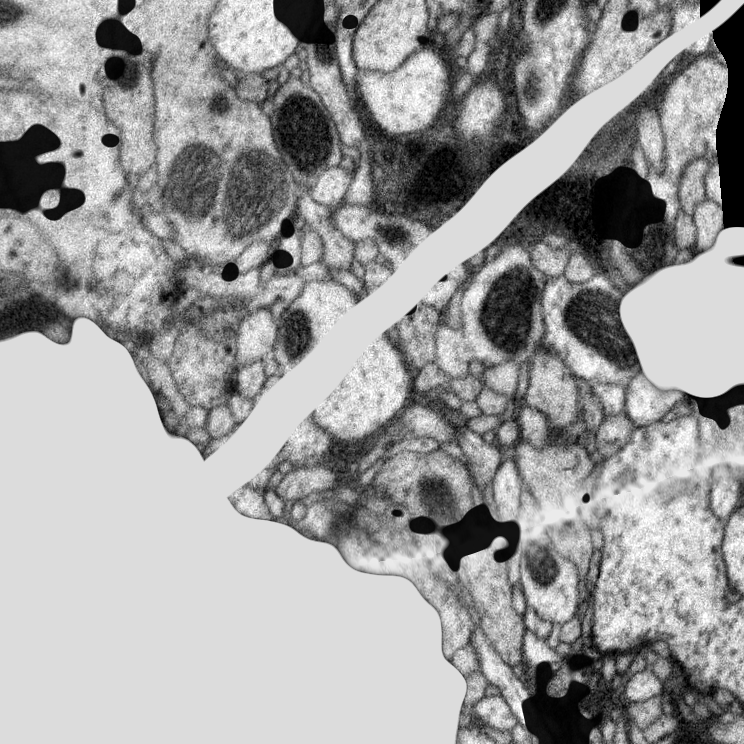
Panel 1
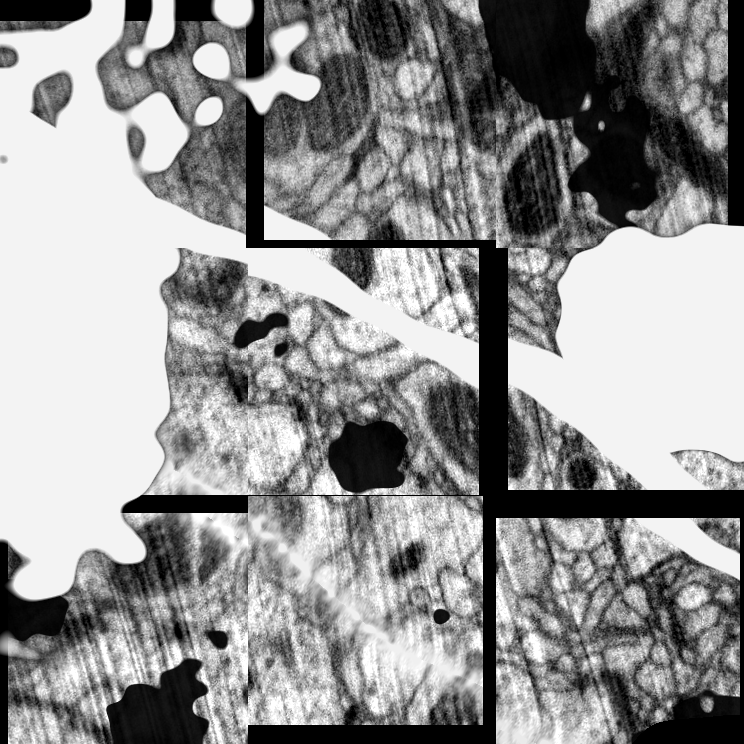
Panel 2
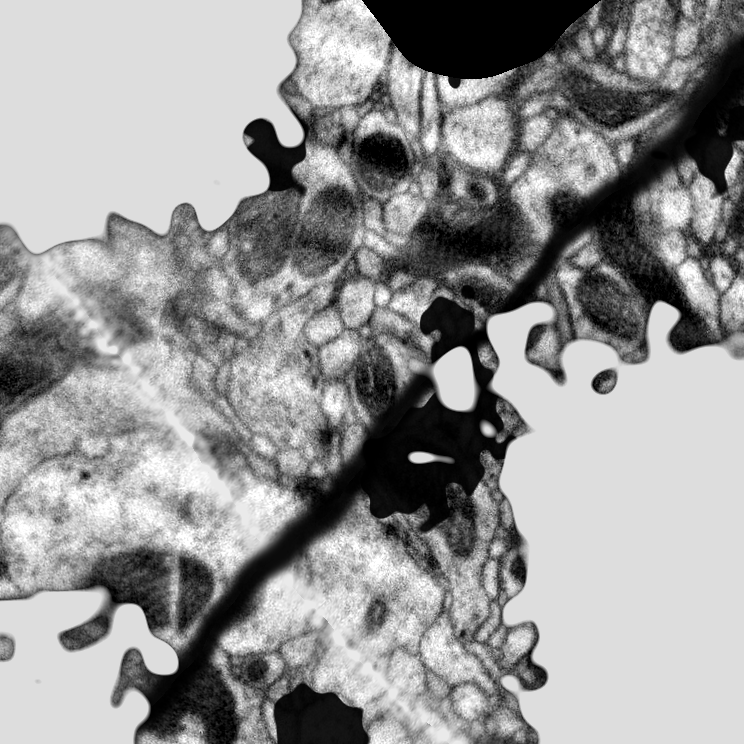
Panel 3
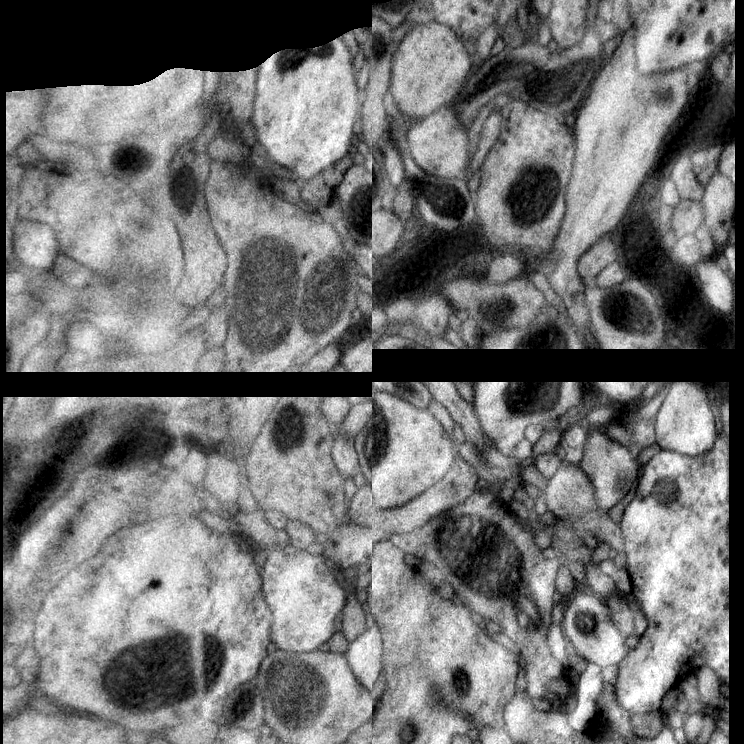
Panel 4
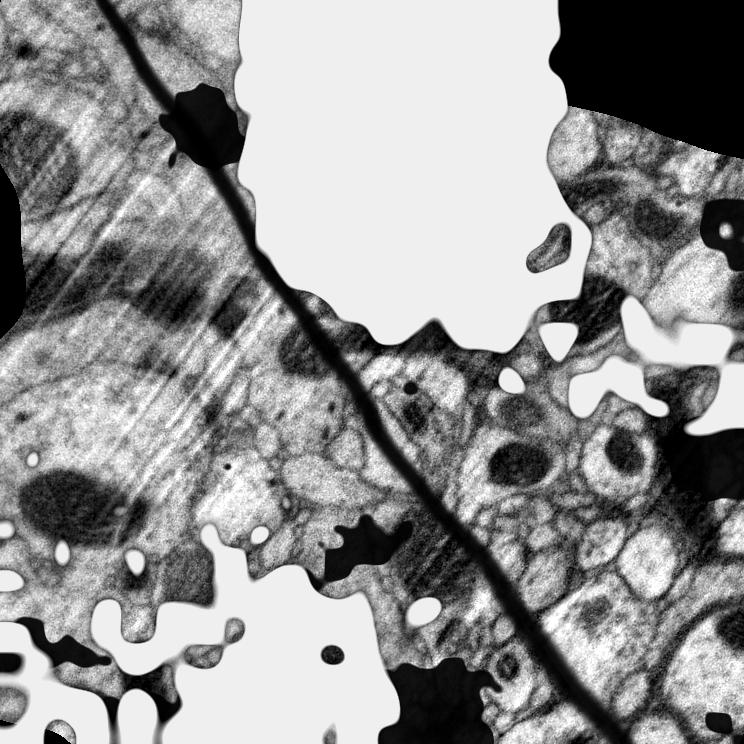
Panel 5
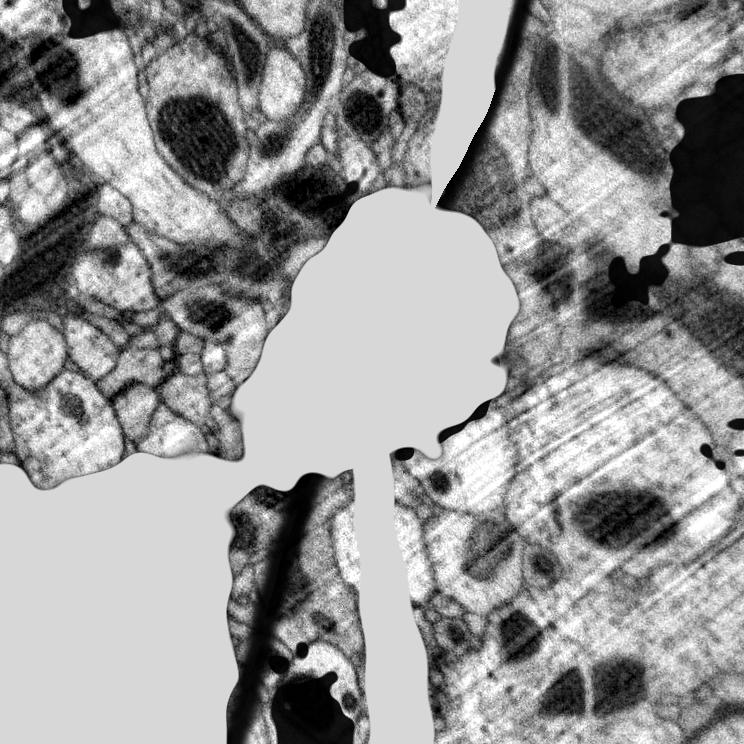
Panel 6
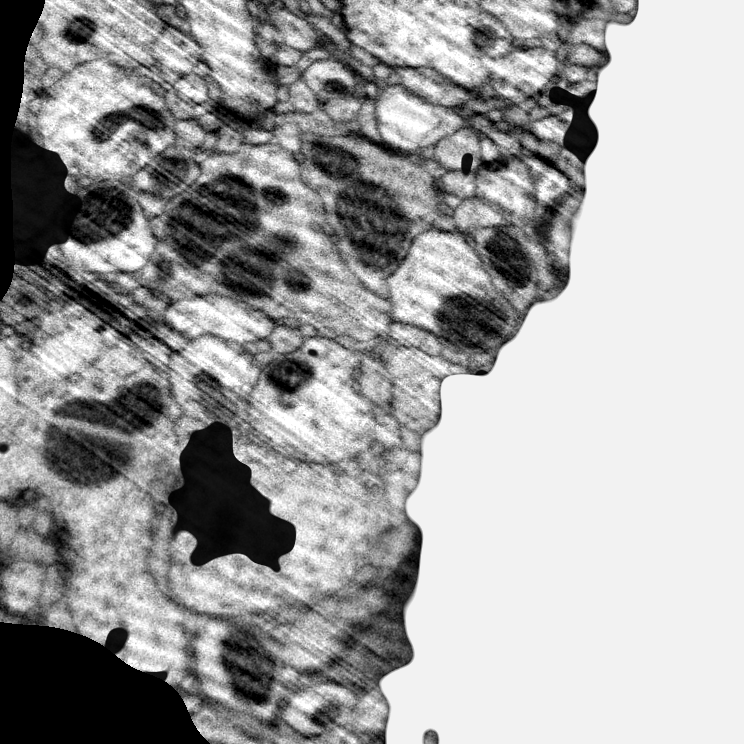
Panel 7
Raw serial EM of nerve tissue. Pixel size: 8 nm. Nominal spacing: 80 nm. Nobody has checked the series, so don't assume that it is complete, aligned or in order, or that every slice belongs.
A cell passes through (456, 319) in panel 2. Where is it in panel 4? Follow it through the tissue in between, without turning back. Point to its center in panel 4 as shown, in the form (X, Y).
(348, 546)

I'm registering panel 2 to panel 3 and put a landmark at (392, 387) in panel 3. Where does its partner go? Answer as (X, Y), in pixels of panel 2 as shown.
(367, 265)

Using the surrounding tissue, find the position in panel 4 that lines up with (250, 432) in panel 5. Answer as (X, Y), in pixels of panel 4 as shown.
(272, 530)

